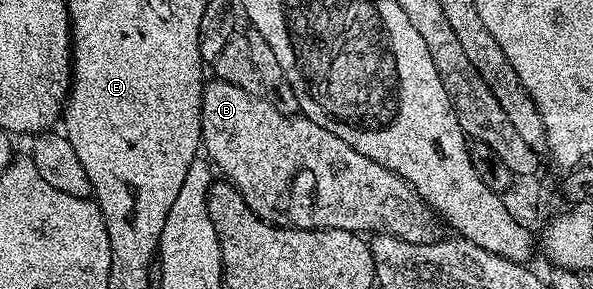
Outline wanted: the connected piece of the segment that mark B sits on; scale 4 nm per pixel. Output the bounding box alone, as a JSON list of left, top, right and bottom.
[201,77,438,243]

